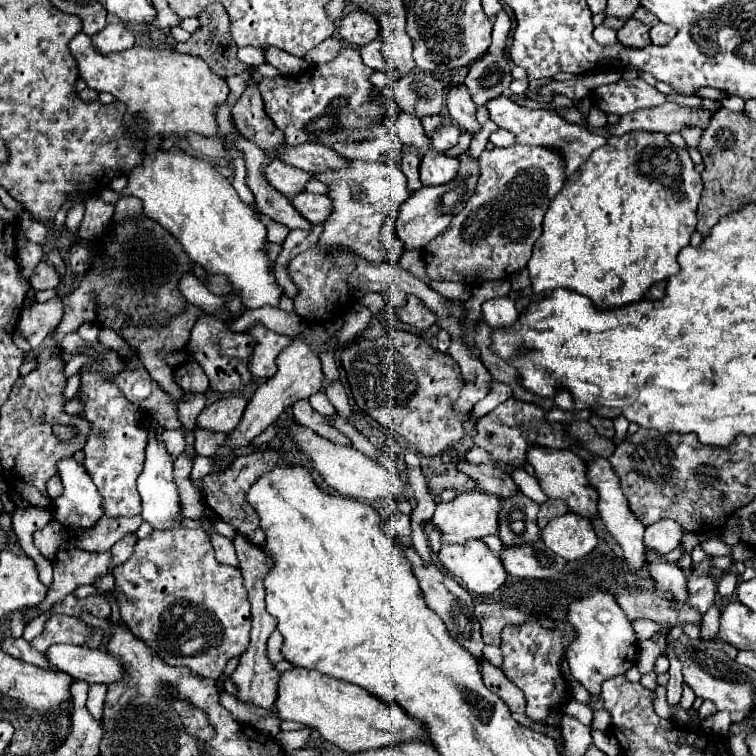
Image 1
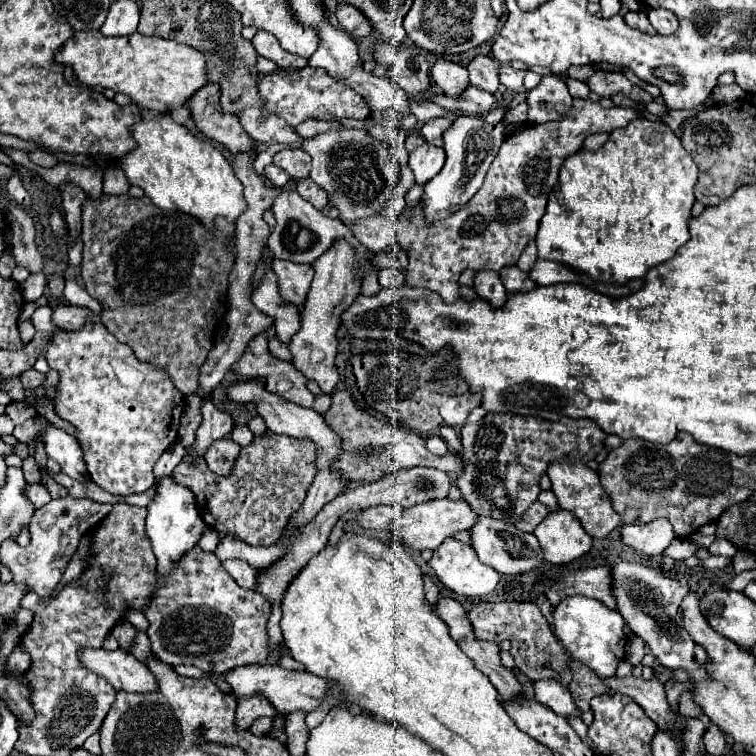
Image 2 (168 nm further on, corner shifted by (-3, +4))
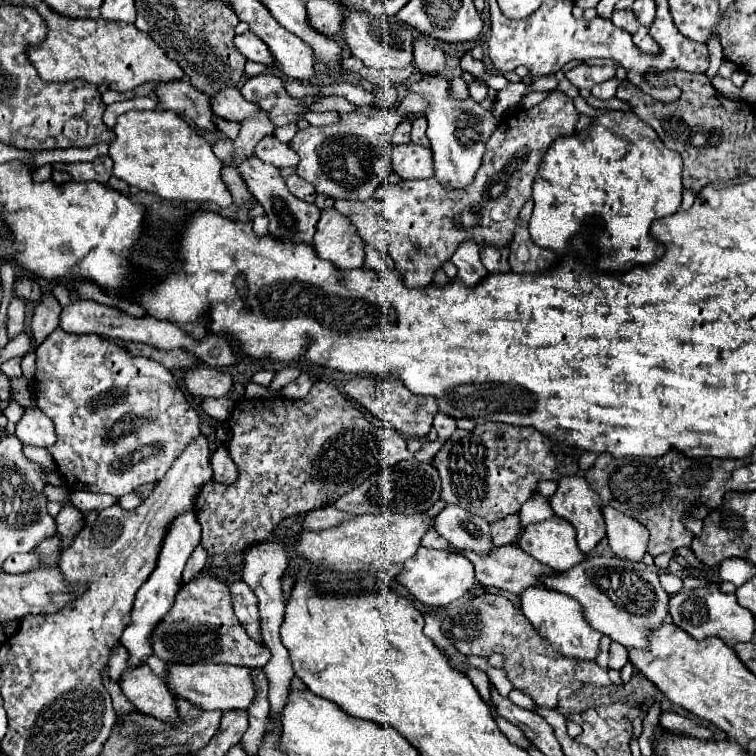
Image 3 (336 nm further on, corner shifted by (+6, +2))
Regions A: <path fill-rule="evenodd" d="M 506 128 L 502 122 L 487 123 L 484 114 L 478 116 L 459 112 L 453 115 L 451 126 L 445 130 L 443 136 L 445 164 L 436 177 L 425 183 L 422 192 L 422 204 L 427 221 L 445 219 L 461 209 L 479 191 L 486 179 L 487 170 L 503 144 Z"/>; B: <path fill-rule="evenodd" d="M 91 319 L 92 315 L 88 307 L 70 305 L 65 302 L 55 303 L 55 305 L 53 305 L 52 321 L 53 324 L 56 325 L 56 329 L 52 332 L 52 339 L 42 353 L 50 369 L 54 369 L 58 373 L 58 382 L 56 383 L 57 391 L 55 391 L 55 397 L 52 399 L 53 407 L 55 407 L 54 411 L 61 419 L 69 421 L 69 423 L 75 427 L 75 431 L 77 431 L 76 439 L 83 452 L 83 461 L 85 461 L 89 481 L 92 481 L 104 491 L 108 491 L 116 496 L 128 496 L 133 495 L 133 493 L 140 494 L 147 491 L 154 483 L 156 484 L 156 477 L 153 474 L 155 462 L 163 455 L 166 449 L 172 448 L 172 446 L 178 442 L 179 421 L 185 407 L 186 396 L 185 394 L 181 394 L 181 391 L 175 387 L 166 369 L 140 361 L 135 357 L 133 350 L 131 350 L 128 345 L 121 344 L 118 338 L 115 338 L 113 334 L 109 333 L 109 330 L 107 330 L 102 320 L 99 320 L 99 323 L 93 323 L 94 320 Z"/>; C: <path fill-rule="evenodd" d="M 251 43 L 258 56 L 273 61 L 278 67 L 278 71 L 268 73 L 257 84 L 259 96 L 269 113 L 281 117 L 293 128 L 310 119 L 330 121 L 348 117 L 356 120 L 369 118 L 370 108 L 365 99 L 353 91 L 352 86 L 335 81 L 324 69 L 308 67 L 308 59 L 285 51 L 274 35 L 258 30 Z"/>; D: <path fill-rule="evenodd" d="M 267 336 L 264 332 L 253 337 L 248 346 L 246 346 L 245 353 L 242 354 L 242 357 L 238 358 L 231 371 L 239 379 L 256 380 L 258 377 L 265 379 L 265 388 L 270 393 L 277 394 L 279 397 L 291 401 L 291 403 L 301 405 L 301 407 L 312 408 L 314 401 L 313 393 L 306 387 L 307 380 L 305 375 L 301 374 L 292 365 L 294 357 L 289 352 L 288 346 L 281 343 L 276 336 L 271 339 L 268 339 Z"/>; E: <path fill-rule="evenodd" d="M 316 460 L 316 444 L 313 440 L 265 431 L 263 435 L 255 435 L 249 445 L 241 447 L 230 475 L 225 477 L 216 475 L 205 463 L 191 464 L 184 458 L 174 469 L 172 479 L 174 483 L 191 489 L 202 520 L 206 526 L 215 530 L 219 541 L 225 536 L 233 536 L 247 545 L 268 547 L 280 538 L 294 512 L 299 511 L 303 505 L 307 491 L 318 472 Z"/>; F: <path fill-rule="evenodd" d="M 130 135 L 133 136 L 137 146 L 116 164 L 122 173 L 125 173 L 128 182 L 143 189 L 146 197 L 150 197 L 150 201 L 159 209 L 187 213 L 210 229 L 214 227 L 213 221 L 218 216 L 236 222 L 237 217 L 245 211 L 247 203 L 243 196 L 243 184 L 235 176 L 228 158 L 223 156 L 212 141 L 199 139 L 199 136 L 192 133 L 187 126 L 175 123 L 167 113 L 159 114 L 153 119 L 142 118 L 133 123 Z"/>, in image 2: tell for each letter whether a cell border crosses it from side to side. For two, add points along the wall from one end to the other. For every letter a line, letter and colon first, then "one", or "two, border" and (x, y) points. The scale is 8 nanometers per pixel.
A: one
B: two, border (91, 320), (76, 330), (56, 328)
C: two, border (307, 66), (292, 68), (278, 69)
D: two, border (269, 339), (267, 341), (268, 349), (278, 358), (291, 363)
E: one
F: one

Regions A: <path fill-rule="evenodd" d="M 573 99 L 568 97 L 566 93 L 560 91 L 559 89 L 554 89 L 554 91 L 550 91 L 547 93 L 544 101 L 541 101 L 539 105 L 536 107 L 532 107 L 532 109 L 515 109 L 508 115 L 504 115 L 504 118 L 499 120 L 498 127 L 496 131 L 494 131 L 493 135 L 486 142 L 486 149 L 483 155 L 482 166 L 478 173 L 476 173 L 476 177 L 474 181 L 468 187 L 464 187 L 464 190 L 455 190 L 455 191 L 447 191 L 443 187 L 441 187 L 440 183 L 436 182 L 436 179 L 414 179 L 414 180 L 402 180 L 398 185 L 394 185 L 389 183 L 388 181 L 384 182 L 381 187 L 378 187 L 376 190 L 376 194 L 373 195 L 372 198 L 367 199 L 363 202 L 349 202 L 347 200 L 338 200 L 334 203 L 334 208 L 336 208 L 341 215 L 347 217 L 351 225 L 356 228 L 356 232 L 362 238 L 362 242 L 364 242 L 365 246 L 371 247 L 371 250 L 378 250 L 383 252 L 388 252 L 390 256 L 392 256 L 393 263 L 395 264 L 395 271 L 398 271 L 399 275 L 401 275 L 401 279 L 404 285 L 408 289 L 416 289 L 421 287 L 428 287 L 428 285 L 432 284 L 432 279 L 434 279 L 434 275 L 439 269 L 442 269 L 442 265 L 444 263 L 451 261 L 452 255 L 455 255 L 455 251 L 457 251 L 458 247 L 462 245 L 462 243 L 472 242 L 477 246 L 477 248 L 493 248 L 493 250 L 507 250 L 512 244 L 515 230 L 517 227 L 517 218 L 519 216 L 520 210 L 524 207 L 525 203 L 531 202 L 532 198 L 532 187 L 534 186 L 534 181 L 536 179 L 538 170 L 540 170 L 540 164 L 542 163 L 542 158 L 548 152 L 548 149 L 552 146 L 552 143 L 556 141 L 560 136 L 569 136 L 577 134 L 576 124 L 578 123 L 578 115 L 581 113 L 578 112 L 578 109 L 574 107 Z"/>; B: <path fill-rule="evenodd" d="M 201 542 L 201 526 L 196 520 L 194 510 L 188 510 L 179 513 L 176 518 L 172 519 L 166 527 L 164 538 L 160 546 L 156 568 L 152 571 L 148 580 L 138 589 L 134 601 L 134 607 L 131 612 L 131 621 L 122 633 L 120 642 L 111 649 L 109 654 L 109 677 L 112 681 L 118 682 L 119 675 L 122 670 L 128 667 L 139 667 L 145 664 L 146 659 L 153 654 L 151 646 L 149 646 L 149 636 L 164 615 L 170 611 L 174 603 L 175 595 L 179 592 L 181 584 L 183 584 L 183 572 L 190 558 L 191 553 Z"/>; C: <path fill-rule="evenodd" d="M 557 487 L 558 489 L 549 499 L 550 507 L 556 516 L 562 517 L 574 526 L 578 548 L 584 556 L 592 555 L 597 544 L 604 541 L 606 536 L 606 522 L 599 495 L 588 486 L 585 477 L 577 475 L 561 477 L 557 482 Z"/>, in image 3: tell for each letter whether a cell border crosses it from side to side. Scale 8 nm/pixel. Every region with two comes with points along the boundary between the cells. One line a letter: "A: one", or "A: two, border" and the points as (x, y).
A: one
B: two, border (120, 640), (129, 654), (128, 666)
C: one

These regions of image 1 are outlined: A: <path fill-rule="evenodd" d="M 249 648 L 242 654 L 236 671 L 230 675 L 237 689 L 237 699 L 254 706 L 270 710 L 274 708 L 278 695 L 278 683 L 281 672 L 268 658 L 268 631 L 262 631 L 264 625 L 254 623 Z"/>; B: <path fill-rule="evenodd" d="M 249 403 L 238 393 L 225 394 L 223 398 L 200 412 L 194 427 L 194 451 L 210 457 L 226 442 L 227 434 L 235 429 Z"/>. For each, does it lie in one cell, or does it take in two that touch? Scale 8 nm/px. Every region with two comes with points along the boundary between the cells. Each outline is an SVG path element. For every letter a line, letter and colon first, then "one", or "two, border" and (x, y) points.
A: one
B: two, border (197, 426), (212, 430), (226, 434)

